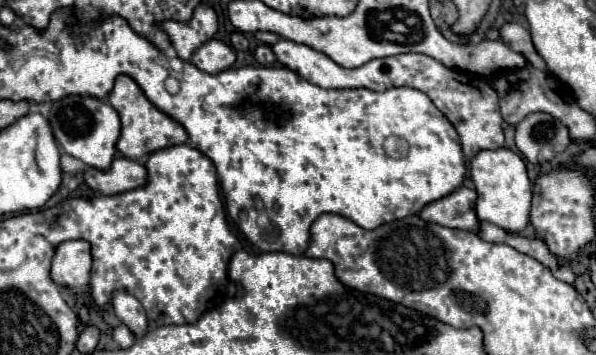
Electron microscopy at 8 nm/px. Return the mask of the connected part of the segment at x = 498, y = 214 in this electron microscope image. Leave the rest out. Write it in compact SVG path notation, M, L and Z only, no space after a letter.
M494 149L480 151L470 161L470 177L474 181L478 199L476 199L476 215L480 221L494 223L508 233L520 233L528 225L530 201L532 201L532 183L526 173L526 165L520 155L510 149Z

